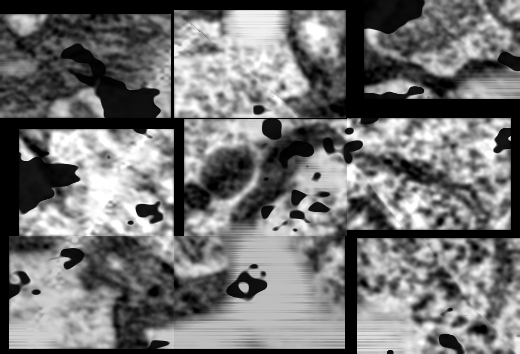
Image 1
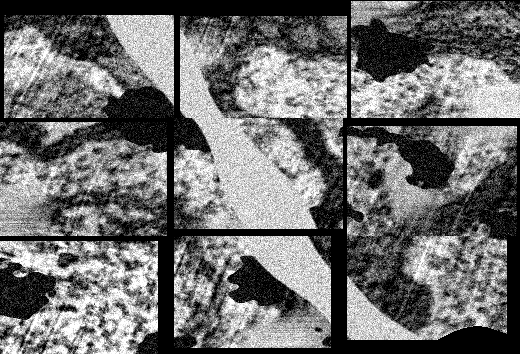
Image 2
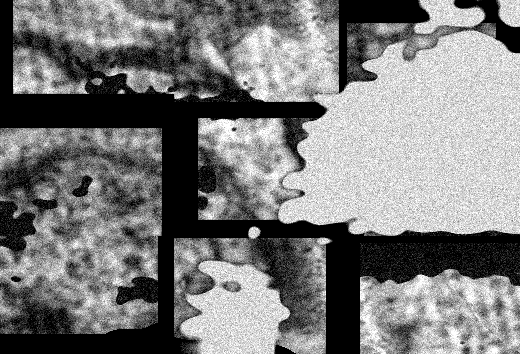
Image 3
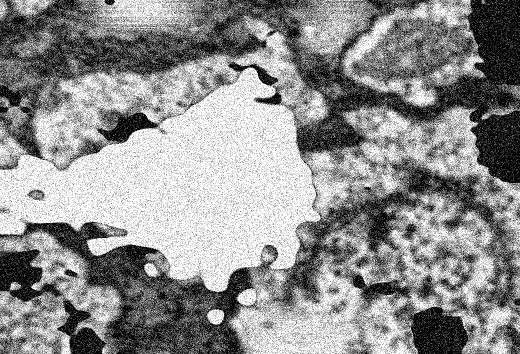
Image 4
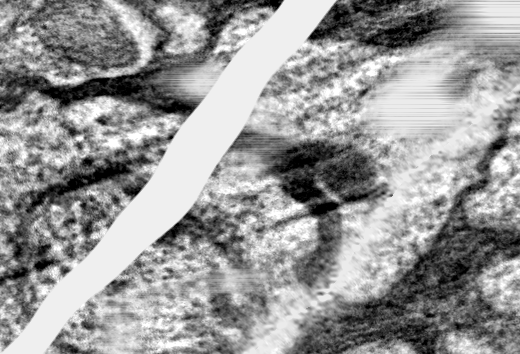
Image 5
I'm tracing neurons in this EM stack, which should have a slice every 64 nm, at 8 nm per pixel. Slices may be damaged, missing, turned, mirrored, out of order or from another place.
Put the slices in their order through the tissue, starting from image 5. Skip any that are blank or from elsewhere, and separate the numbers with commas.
5, 1, 4, 2, 3

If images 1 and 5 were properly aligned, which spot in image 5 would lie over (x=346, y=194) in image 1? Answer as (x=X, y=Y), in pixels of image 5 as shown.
(x=230, y=197)

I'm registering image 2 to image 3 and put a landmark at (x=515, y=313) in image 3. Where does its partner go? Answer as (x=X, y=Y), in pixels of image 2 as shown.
(x=486, y=252)

